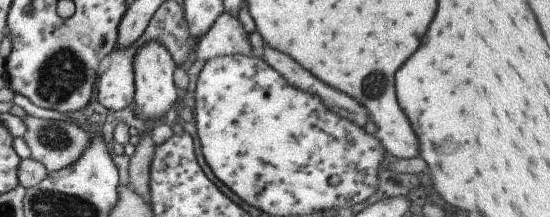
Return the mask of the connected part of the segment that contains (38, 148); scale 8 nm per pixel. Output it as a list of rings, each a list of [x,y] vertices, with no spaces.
[[[26,114],[22,117],[25,132],[22,136],[30,150],[30,158],[40,162],[46,172],[55,172],[69,166],[81,156],[81,151],[90,143],[90,134],[85,128],[73,123],[54,119],[41,119]]]

